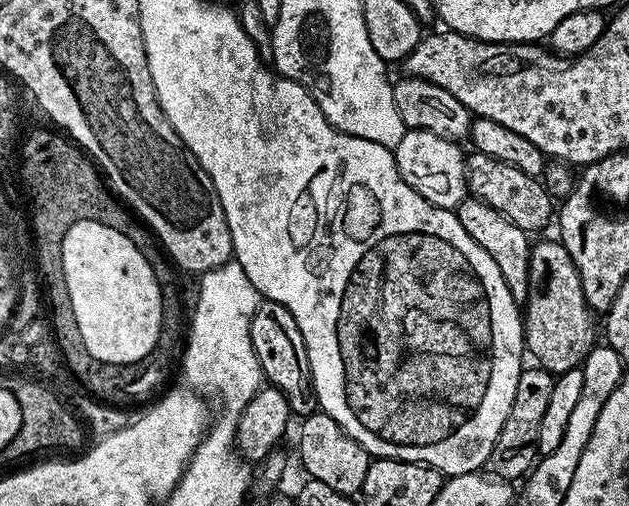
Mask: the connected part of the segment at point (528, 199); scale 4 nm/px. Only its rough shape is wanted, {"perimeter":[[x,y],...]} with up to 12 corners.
{"perimeter":[[474,150],[465,160],[472,198],[527,233],[554,218],[544,182]]}

